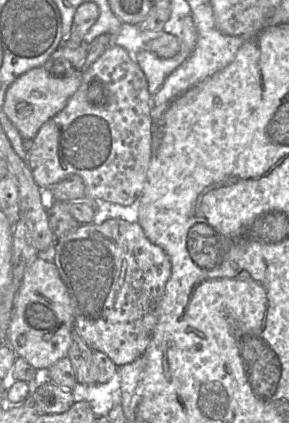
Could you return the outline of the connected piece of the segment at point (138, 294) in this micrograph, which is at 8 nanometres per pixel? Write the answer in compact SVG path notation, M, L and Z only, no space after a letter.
M108 219L101 224L80 224L78 228L55 241L51 259L56 265L72 302L75 325L92 351L104 352L122 366L143 356L158 321L159 304L171 275L166 252L152 243L138 221Z

